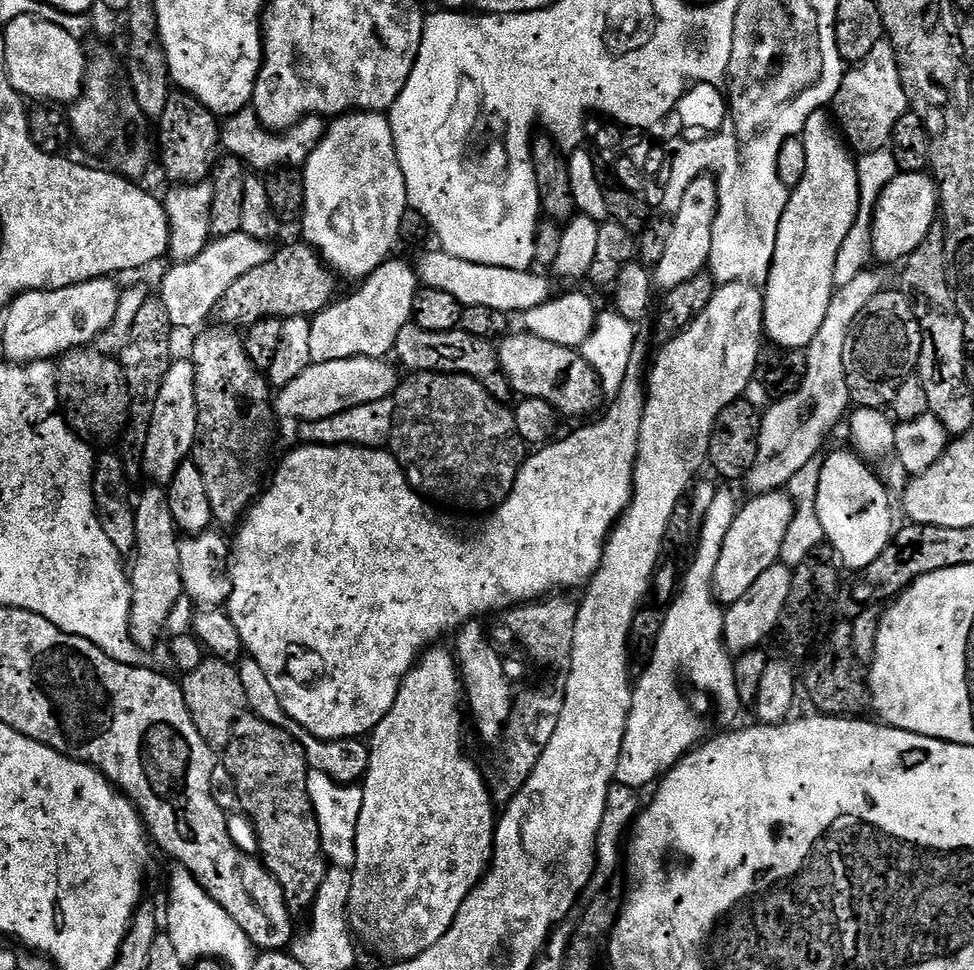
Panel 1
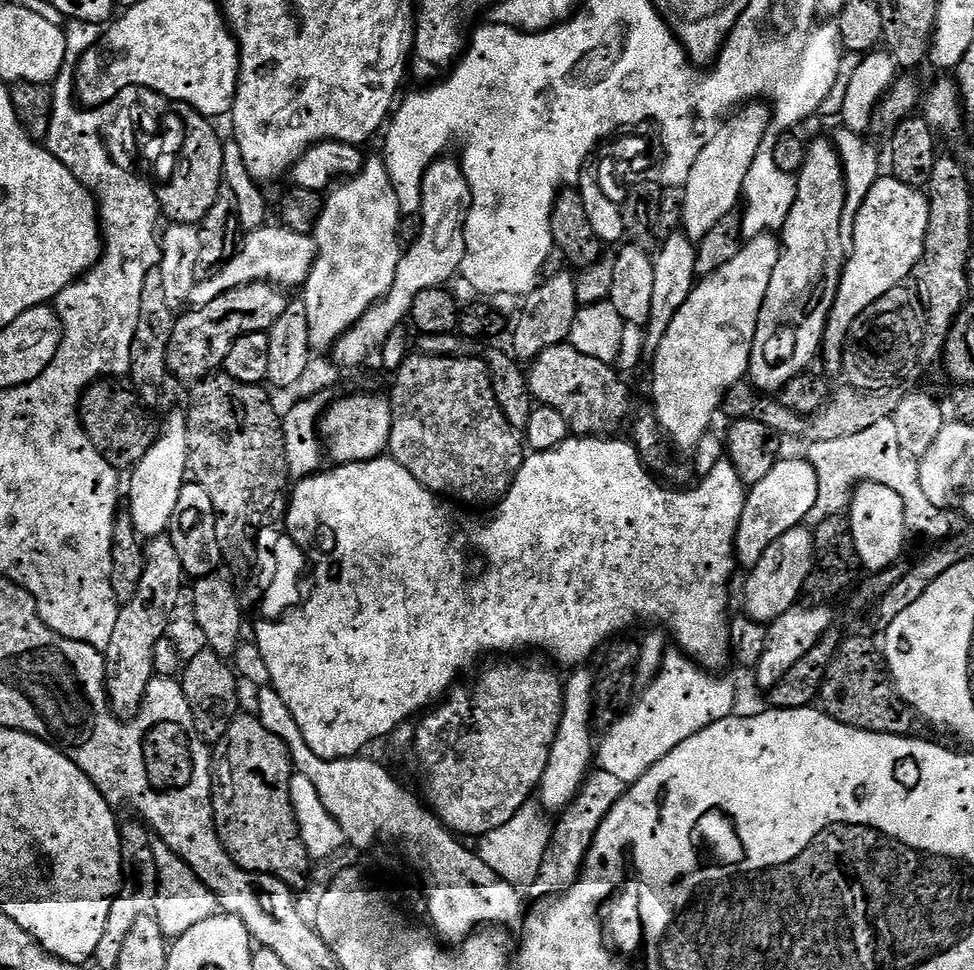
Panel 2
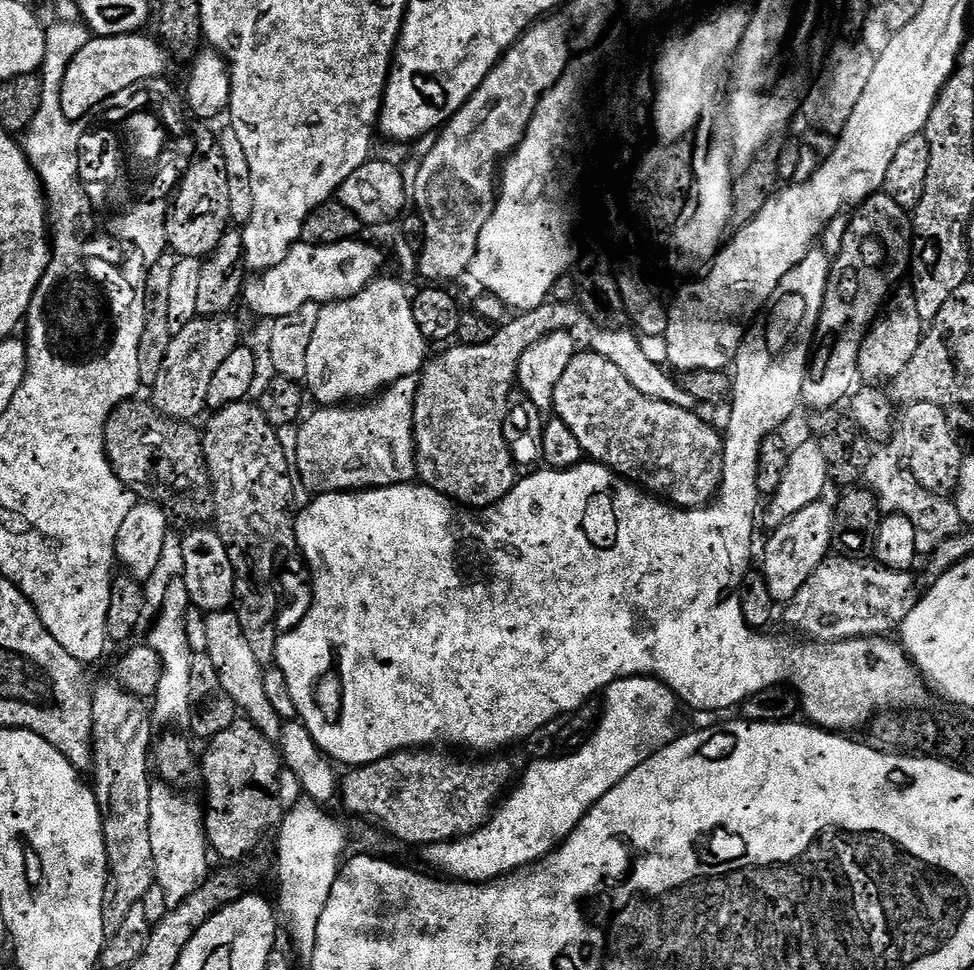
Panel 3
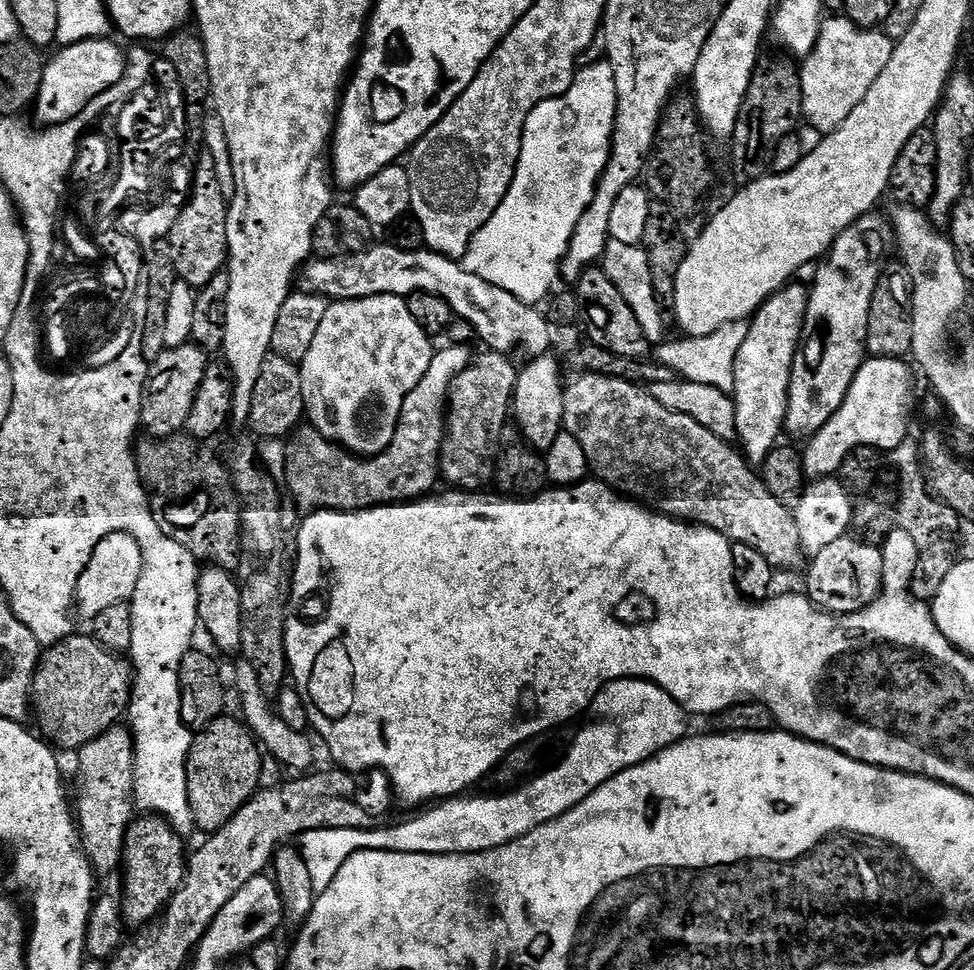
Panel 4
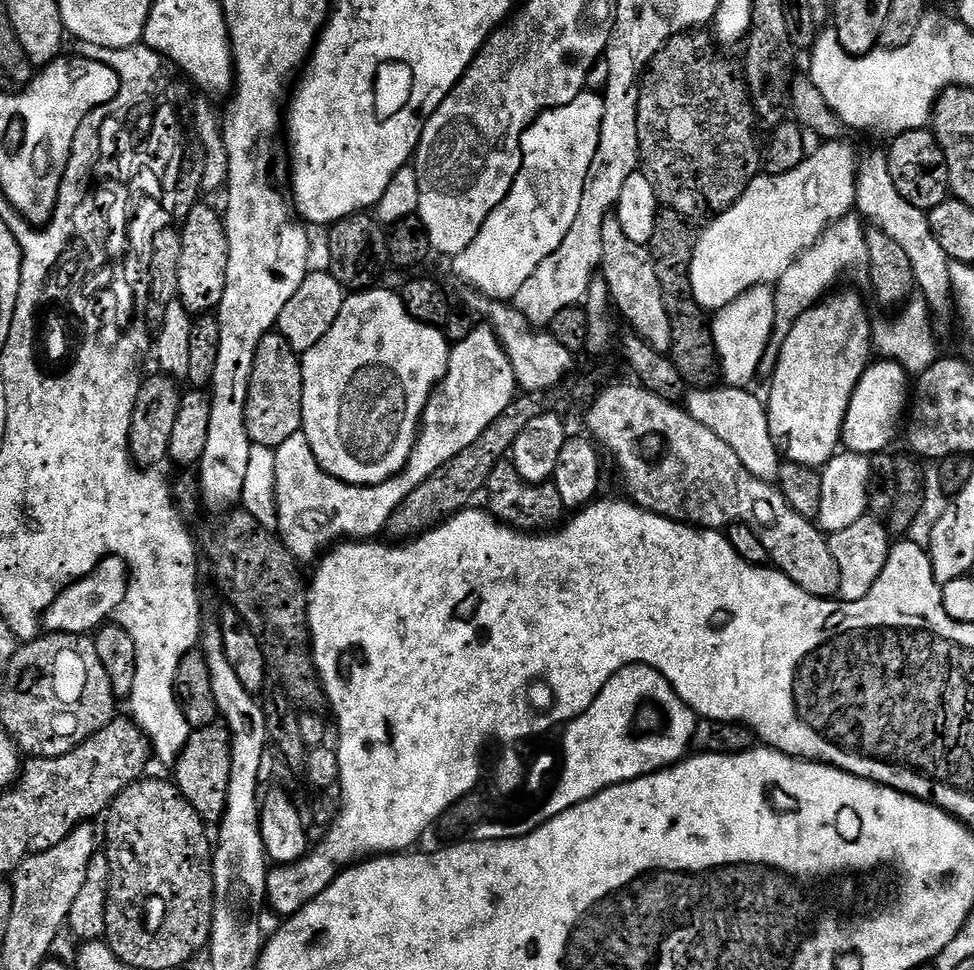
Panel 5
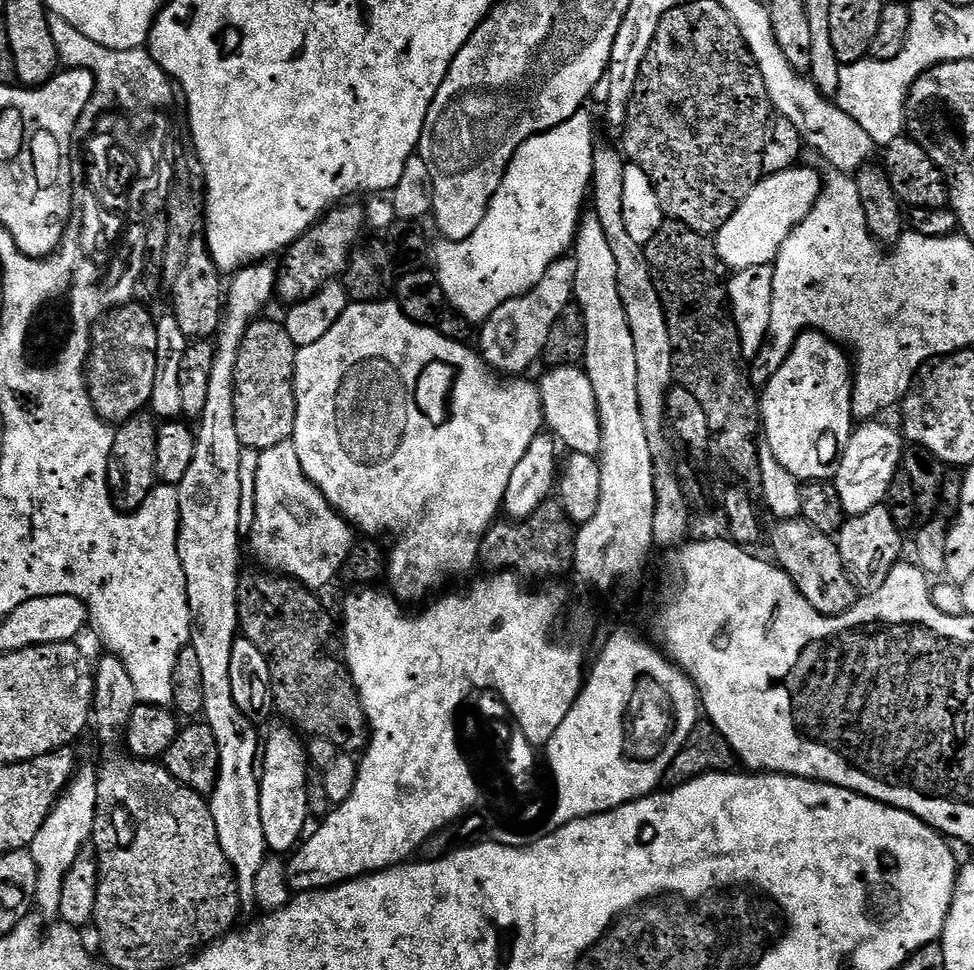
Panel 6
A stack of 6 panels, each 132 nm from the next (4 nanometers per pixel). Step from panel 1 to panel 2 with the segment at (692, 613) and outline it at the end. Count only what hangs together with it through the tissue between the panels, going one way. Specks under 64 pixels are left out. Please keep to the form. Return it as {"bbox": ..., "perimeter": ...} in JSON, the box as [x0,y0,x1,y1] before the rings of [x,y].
{"bbox":[596,651,736,786],"perimeter":[[[665,651],[664,660],[660,663],[660,670],[654,679],[641,691],[639,698],[633,703],[628,712],[611,725],[596,750],[597,767],[606,770],[608,774],[616,775],[626,786],[631,786],[639,781],[653,768],[662,758],[670,754],[686,742],[694,734],[700,733],[714,722],[721,721],[733,715],[736,704],[736,688],[728,680],[715,680],[709,669],[699,665],[690,656],[684,655],[683,651]]]}

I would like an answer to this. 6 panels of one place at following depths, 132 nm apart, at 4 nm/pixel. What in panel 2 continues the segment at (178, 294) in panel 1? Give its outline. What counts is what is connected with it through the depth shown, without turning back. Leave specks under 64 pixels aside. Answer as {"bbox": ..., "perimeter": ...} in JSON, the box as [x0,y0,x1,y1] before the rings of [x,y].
{"bbox":[188,226,316,308],"perimeter":[[[265,226],[247,233],[230,260],[220,265],[211,274],[197,279],[196,285],[190,290],[188,304],[192,308],[201,308],[230,290],[246,288],[250,284],[267,282],[277,286],[303,285],[312,269],[312,261],[316,258],[313,237],[298,234],[283,226],[272,227]]]}

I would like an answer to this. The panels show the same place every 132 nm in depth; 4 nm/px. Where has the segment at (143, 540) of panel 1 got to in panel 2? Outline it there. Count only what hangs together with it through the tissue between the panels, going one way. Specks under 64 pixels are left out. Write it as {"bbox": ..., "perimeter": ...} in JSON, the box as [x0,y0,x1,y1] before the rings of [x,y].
{"bbox":[106,534,186,722],"perimeter":[[[165,534],[151,537],[144,544],[144,573],[138,582],[138,594],[129,604],[121,607],[118,622],[114,622],[114,635],[106,649],[106,678],[108,701],[112,715],[121,722],[131,722],[144,705],[144,695],[156,676],[154,650],[160,640],[169,635],[172,615],[178,606],[178,596],[185,591],[186,577],[182,562],[174,550],[174,542]]]}

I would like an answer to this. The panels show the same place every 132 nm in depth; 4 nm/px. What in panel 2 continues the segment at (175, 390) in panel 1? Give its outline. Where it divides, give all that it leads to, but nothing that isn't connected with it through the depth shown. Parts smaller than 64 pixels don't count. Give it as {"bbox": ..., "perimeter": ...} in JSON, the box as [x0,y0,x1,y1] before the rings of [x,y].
{"bbox":[126,411,188,538],"perimeter":[[[183,411],[172,412],[164,424],[164,433],[156,440],[156,445],[145,456],[143,453],[137,459],[130,472],[132,477],[129,480],[127,477],[126,480],[126,511],[132,515],[139,536],[151,538],[167,533],[188,471],[188,418]]]}

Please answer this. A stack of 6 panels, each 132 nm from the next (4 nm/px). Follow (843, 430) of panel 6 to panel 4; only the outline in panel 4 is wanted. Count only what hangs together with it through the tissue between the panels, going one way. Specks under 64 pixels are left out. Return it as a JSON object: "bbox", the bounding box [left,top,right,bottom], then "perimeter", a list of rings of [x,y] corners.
{"bbox":[786,214,894,438],"perimeter":[[[869,214],[853,222],[832,243],[826,259],[815,269],[817,270],[816,285],[811,285],[808,294],[808,313],[804,315],[804,335],[792,367],[792,381],[788,391],[786,428],[789,433],[792,431],[796,436],[811,438],[818,430],[822,430],[822,426],[826,426],[826,422],[830,422],[830,418],[834,418],[834,414],[842,406],[854,382],[857,370],[866,359],[872,299],[886,263],[884,240],[891,241],[894,236],[891,223],[885,217],[883,220],[882,217],[876,215]]]}

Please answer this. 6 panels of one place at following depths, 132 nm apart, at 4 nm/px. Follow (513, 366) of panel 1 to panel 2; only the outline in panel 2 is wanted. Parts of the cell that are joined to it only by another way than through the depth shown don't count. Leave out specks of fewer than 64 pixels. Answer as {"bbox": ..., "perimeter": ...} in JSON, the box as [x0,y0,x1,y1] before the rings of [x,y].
{"bbox":[526,342,632,438],"perimeter":[[[567,342],[555,344],[531,361],[526,372],[528,391],[533,401],[558,410],[577,437],[593,435],[604,438],[615,433],[612,431],[627,418],[632,408],[632,396],[616,370],[611,364],[582,354]]]}

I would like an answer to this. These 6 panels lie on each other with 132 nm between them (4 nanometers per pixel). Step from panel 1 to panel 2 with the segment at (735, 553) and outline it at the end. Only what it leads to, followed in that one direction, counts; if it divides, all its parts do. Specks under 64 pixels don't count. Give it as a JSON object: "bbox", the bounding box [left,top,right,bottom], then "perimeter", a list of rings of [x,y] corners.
{"bbox":[736,459,818,569],"perimeter":[[[807,459],[776,461],[774,470],[762,478],[762,482],[747,489],[746,506],[742,510],[742,522],[738,524],[736,535],[736,559],[745,569],[751,568],[766,554],[766,550],[786,530],[794,530],[805,523],[807,515],[814,507],[818,497],[818,476],[808,464]]]}

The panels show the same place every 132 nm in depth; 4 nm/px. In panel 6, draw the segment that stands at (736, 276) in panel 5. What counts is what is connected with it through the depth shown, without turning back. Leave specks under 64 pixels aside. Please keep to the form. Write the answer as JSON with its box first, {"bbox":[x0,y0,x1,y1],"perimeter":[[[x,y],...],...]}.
{"bbox":[715,167,821,273],"perimeter":[[[804,167],[788,168],[782,174],[773,176],[765,175],[756,183],[754,190],[750,190],[736,213],[715,233],[716,255],[720,257],[725,269],[730,268],[735,273],[750,267],[766,267],[775,261],[786,238],[790,238],[790,234],[803,222],[806,214],[810,214],[820,197],[821,173]]]}

